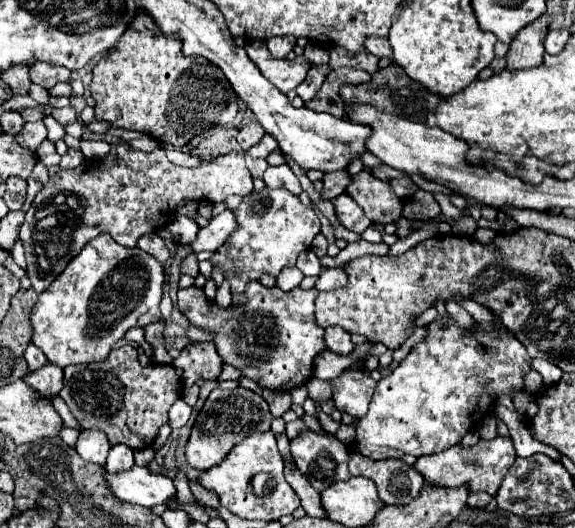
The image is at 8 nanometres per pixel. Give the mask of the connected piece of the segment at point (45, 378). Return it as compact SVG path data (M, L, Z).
M47 363L45 367L33 371L31 375L25 377L25 381L37 389L41 395L47 395L47 397L53 397L55 393L61 391L63 387L63 369L59 369L59 365L51 365Z

